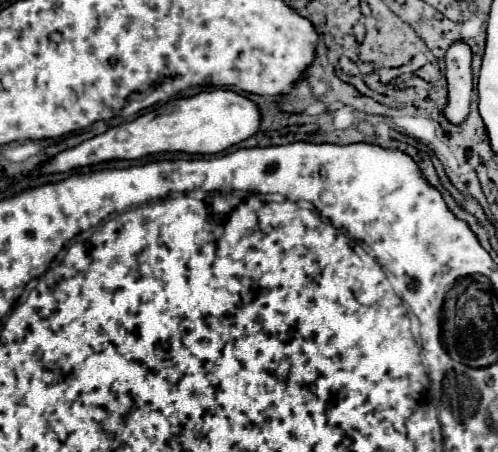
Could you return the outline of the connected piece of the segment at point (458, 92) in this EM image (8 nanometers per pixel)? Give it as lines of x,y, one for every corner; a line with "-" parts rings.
454,41
446,51
446,79
448,79
448,105
446,119
450,123
462,123
468,117
472,95
472,51
464,41

